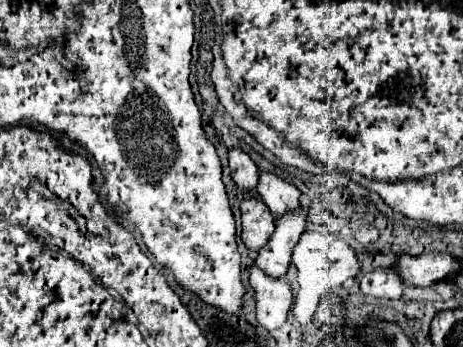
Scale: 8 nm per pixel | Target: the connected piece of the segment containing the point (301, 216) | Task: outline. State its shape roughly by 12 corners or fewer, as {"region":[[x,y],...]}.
{"region":[[308,206],[276,220],[256,264],[284,276],[292,248],[304,232]]}

